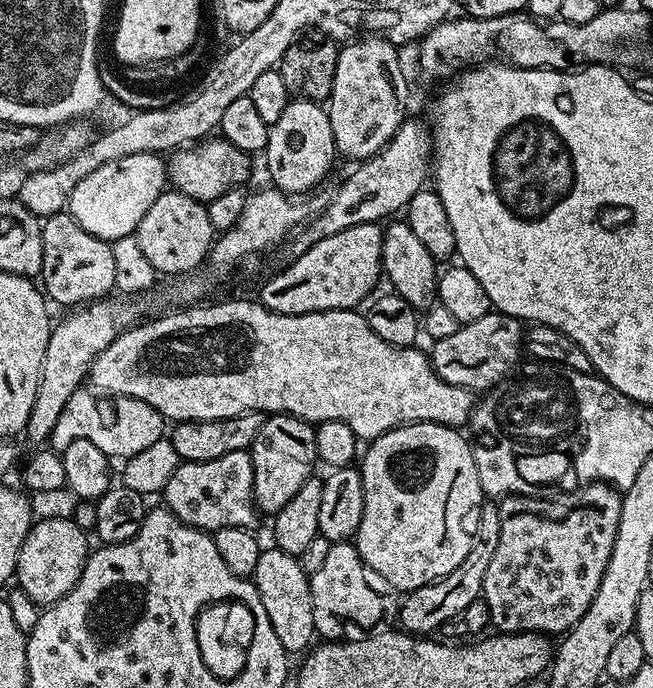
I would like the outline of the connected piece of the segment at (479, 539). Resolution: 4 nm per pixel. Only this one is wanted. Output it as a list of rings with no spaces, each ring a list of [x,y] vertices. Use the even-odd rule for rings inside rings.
[[[486,502],[480,508],[476,541],[472,543],[470,554],[462,558],[462,566],[454,566],[450,574],[438,578],[434,583],[407,593],[400,604],[399,627],[413,634],[432,634],[432,631],[443,629],[450,618],[462,614],[470,602],[481,599],[484,591],[486,569],[494,558],[494,549],[498,547],[498,530],[500,529],[500,510],[495,503]],[[493,504],[493,505],[492,505]]]

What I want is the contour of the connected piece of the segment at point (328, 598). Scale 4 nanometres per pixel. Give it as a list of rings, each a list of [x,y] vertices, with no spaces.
[[[355,543],[332,544],[326,558],[322,561],[321,568],[314,570],[314,574],[310,577],[310,598],[314,606],[314,626],[317,633],[328,642],[359,640],[361,636],[383,625],[380,623],[388,616],[388,607],[392,604],[393,592],[394,589],[378,573],[371,572],[366,562],[362,562]]]

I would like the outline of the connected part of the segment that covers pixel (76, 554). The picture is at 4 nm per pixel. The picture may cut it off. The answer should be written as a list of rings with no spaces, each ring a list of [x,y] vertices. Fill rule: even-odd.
[[[48,516],[45,520],[37,519],[22,542],[14,573],[15,583],[38,605],[47,606],[61,600],[78,582],[84,564],[88,561],[90,547],[88,548],[88,540],[84,536],[87,536],[85,529],[78,527],[75,519],[63,520],[60,516]]]

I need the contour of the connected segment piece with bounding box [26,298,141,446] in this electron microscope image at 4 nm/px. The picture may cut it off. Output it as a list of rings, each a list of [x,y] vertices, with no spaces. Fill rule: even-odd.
[[[105,298],[102,300],[93,300],[90,304],[82,304],[71,309],[72,312],[65,318],[61,324],[57,323],[52,329],[50,338],[46,342],[46,354],[42,362],[42,374],[40,375],[40,385],[38,394],[34,398],[34,406],[30,410],[26,437],[32,446],[44,446],[49,443],[49,436],[58,423],[59,415],[66,407],[67,399],[89,379],[92,364],[96,361],[96,356],[110,346],[110,342],[117,340],[121,332],[133,327],[141,319],[139,299],[136,298],[116,298],[112,300]]]

